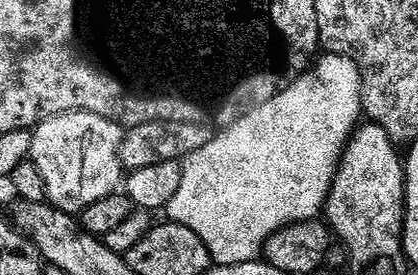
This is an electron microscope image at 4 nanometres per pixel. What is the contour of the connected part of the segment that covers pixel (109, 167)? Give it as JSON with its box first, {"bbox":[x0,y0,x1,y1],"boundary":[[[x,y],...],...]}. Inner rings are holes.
{"bbox":[28,112,123,214],"boundary":[[[60,112],[54,116],[46,116],[32,129],[28,159],[35,162],[39,174],[43,177],[45,198],[48,203],[61,212],[80,214],[91,202],[99,202],[99,198],[110,196],[118,191],[123,180],[121,167],[122,125],[114,120],[103,118],[94,112]]]}

